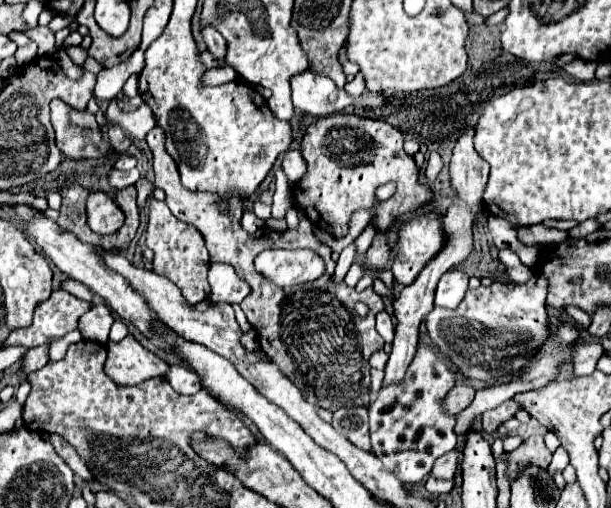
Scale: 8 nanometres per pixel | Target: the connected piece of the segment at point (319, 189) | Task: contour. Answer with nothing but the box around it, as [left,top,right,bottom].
[296,115,434,273]

